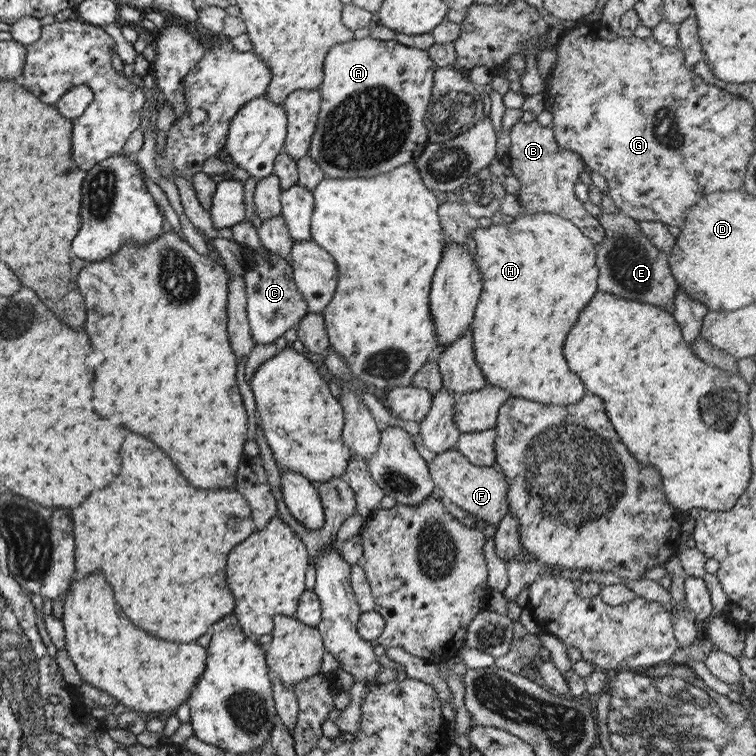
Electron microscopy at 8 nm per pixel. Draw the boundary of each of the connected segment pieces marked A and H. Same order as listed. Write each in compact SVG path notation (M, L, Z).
M371 37L353 38L347 42L333 45L325 53L325 58L323 59L322 82L317 88L320 93L321 102L319 103L315 131L313 131L306 155L313 159L313 162L323 171L323 176L327 178L369 178L389 172L395 166L412 162L427 145L427 130L425 130L425 124L423 124L423 113L427 111L427 105L429 105L433 83L432 76L435 69L436 66L426 51L403 46L403 44L395 42L394 39L382 41Z
M520 212L517 216L507 219L507 222L503 225L475 228L472 232L475 243L475 266L477 266L477 270L481 274L481 282L483 282L480 295L478 296L479 300L477 300L477 308L475 308L475 314L473 314L472 323L470 324L471 340L473 340L473 358L475 358L475 364L477 364L477 368L481 370L481 374L485 378L486 384L495 386L495 388L501 388L501 390L507 390L509 397L519 396L527 398L527 400L533 400L533 402L565 406L575 404L586 393L583 383L579 380L579 376L569 370L567 362L563 358L561 347L567 336L567 331L573 326L573 322L579 316L579 312L583 310L583 307L597 292L596 278L598 270L595 266L596 247L587 236L583 236L581 231L568 221L565 218L561 218L561 216L555 216L555 214L549 212L537 212L537 214L524 214Z

